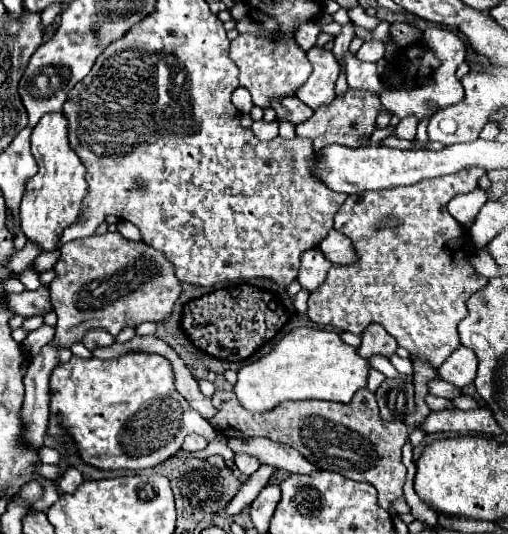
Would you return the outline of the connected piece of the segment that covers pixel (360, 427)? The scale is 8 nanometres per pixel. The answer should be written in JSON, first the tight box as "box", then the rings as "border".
{"box":[213,389,409,517],"border":[[[217,389],[213,405],[217,407],[213,427],[223,435],[267,437],[297,449],[307,461],[317,463],[323,471],[335,471],[353,481],[367,481],[377,489],[381,507],[395,517],[391,501],[403,495],[401,487],[407,469],[401,461],[401,447],[409,429],[401,421],[381,421],[375,395],[369,389],[357,391],[349,405],[331,401],[283,401],[275,409],[269,409],[269,413],[249,413],[237,401],[233,389]]]}

